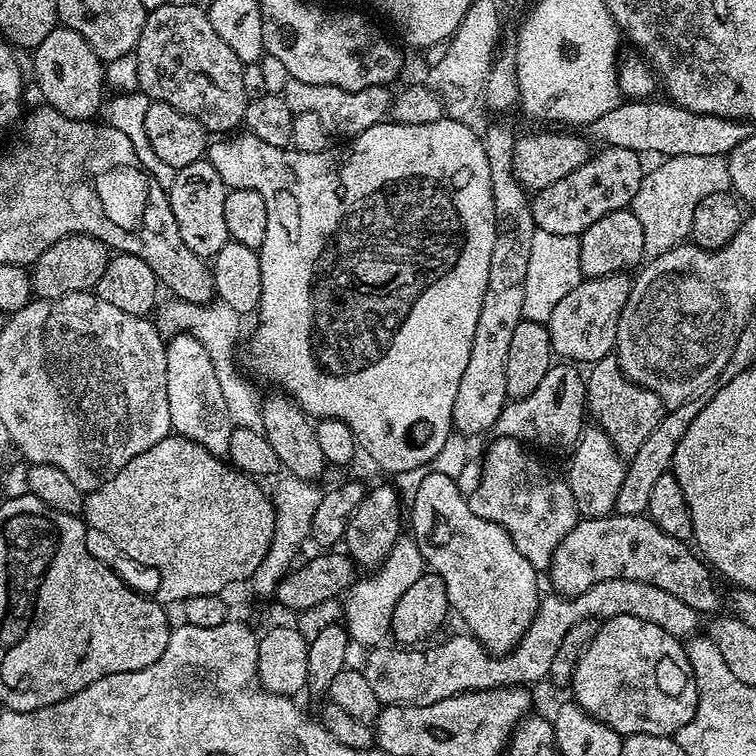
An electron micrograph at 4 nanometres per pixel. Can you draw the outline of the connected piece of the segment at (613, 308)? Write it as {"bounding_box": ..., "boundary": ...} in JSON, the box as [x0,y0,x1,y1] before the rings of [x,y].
{"bounding_box":[548,272,632,366],"boundary":[[[622,272],[581,279],[580,284],[574,286],[574,290],[570,290],[570,294],[566,294],[566,298],[558,302],[558,306],[554,306],[554,314],[550,314],[548,319],[553,353],[580,366],[591,366],[596,361],[613,355],[618,322],[630,298],[631,289],[632,280]]]}

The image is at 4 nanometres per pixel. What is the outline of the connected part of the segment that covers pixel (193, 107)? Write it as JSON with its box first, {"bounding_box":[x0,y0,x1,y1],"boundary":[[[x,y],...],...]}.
{"bounding_box":[134,2,249,134],"boundary":[[[186,2],[182,6],[158,6],[151,9],[146,22],[142,26],[142,34],[136,43],[134,55],[138,62],[138,89],[148,97],[149,101],[157,100],[158,102],[166,102],[166,106],[174,106],[174,110],[194,118],[210,134],[228,134],[243,125],[246,106],[249,102],[246,86],[242,86],[242,70],[245,65],[238,58],[238,54],[234,54],[234,50],[230,50],[230,46],[226,46],[226,42],[222,42],[222,38],[218,38],[218,33],[215,32],[214,26],[210,26],[210,18],[207,11],[201,5],[199,8],[198,5],[192,4],[192,2]]]}

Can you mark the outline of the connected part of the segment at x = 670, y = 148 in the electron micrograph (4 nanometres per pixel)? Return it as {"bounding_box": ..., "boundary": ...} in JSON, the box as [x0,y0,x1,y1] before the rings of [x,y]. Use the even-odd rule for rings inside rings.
{"bounding_box":[587,100,753,158],"boundary":[[[668,100],[623,101],[610,113],[604,114],[590,125],[587,135],[601,145],[634,150],[641,154],[652,152],[667,158],[686,154],[703,154],[706,157],[723,156],[732,152],[734,146],[753,135],[753,127],[742,120],[722,119],[716,115],[700,115],[697,112],[678,107]],[[589,132],[589,133],[588,133]]]}

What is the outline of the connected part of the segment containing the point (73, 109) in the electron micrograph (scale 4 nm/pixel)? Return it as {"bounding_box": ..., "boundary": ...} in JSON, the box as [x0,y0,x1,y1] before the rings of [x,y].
{"bounding_box":[31,26,106,120],"boundary":[[[58,26],[31,53],[36,88],[44,95],[43,103],[71,120],[92,120],[106,96],[105,61],[90,50],[90,42],[74,30]]]}

